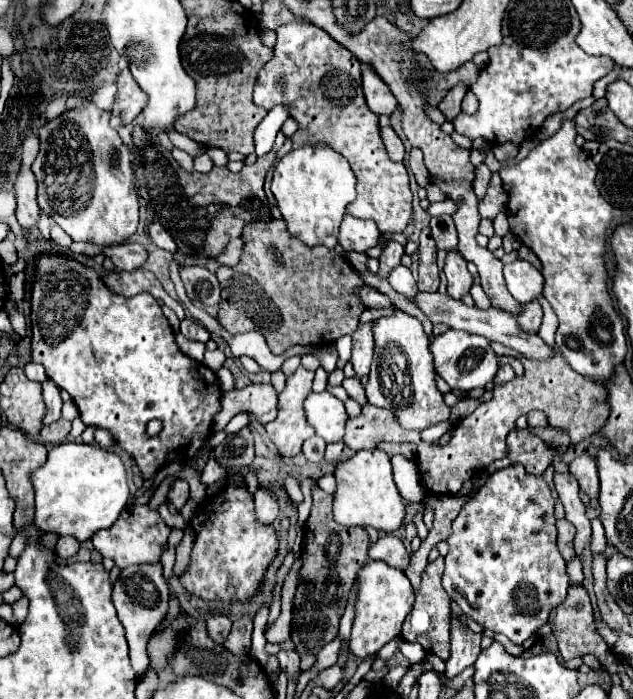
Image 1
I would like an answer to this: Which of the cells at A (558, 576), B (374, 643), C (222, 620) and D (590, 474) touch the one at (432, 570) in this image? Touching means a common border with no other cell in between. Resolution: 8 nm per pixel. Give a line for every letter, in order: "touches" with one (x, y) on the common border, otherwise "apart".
A: touches (442, 583)
B: touches (409, 612)
C: apart
D: apart

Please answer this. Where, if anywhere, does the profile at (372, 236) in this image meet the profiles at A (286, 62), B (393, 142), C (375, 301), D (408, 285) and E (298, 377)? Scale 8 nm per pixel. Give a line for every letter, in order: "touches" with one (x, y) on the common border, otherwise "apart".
A: touches (365, 219)
B: apart
C: apart
D: apart
E: apart

